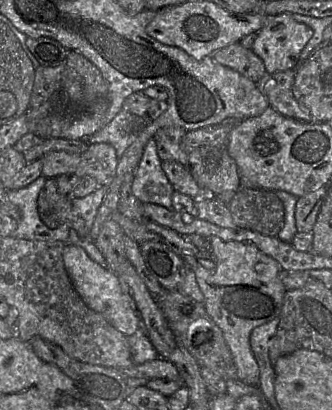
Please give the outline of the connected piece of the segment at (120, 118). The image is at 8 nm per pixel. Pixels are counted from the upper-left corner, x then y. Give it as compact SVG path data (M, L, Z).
M121 109L108 124L86 139L85 142L90 144L108 143L115 148L116 155L120 158L137 138L137 134L132 131L139 130L147 121L148 118L140 118Z

